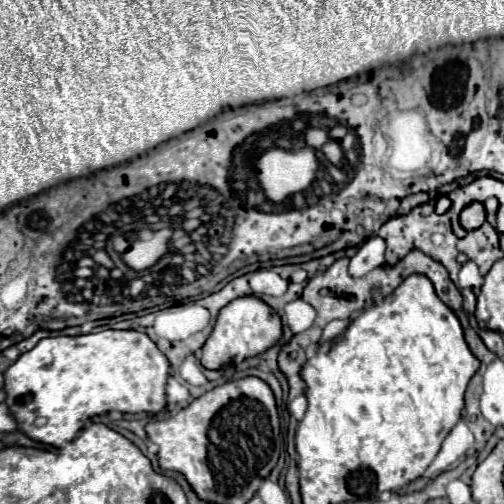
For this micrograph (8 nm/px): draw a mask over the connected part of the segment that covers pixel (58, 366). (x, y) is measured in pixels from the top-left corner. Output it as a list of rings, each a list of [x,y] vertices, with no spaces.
[[[100,331],[76,337],[46,337],[38,345],[20,355],[14,365],[4,373],[6,377],[6,405],[18,427],[34,441],[64,447],[80,429],[84,429],[96,415],[108,411],[120,413],[158,413],[166,407],[166,379],[170,375],[170,363],[166,355],[154,345],[154,341],[140,331]]]

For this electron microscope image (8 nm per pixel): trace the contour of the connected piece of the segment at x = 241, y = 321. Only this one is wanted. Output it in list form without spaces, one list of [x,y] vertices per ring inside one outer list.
[[[244,295],[234,299],[220,309],[212,333],[202,345],[202,365],[206,369],[220,369],[228,363],[242,363],[246,357],[254,357],[270,349],[282,337],[282,321],[274,309],[270,309],[262,299],[254,295]]]

